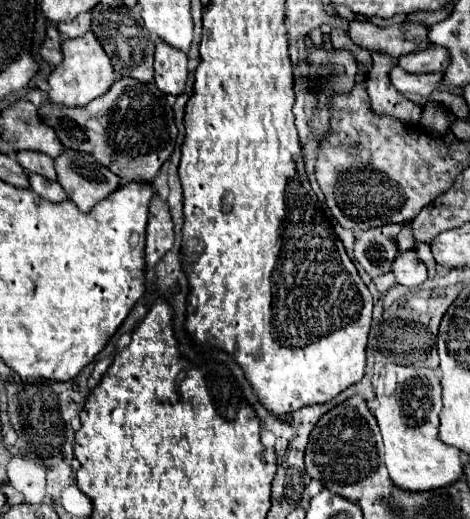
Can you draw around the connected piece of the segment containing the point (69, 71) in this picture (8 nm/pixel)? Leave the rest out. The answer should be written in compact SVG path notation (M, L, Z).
M87 32L81 38L63 40L63 56L65 56L63 64L59 64L49 76L49 86L51 86L49 100L51 102L65 104L65 106L87 106L91 100L105 94L115 82L113 64L109 56L105 54L101 42L95 36L91 36L91 32Z

